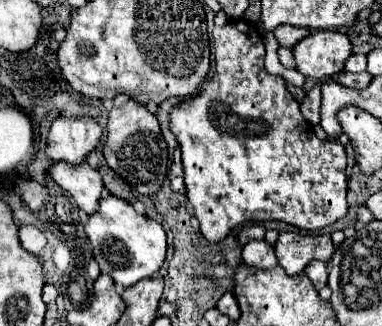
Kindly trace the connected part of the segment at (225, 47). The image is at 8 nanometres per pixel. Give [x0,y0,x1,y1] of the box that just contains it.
[170,20,348,242]

